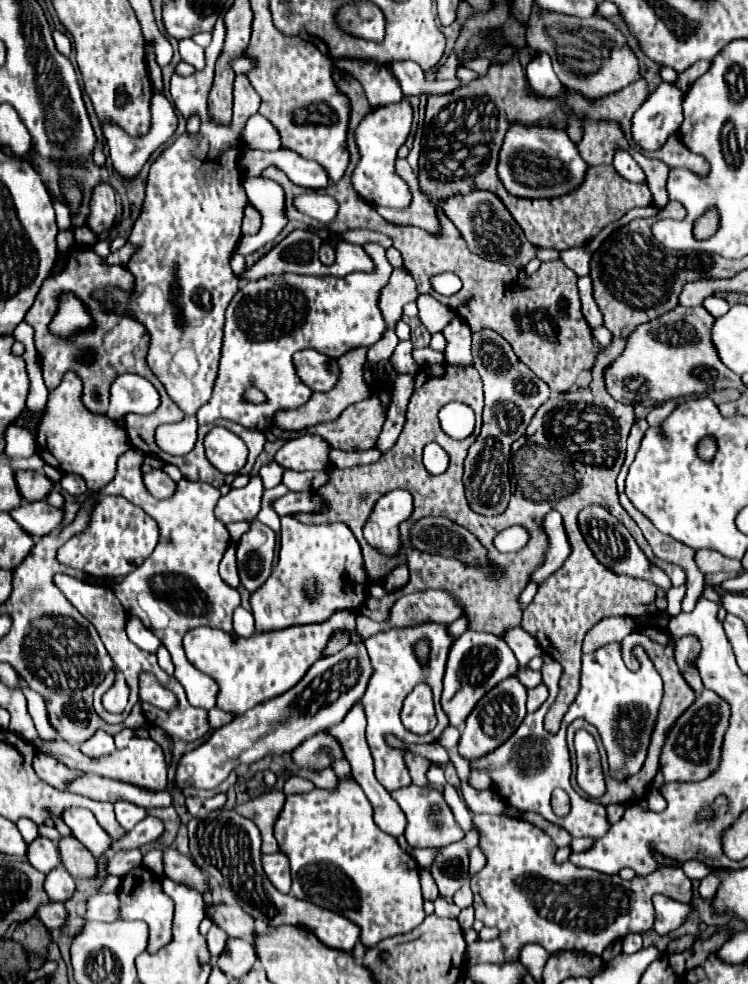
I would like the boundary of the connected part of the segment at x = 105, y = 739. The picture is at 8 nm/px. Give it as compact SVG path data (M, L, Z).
M96 731L96 735L92 739L88 739L86 743L80 745L80 751L88 757L102 757L102 755L114 753L116 747L114 747L112 735L108 735L106 731Z

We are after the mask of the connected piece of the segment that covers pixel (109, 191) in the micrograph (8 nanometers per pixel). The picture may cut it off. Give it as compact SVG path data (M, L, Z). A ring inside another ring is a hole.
M106 183L98 185L92 193L92 201L90 201L92 213L88 217L88 227L96 233L96 235L106 235L114 223L116 217L116 205L114 205L114 189Z

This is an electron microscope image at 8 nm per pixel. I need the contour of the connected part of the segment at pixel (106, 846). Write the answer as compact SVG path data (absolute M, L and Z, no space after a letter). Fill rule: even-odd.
M64 809L62 813L64 823L70 827L72 835L92 853L92 855L106 855L110 851L110 837L98 825L96 817L88 809Z

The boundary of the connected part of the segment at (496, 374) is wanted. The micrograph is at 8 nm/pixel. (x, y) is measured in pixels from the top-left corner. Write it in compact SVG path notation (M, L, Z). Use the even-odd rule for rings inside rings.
M480 329L472 333L472 357L484 383L484 423L476 441L468 447L464 461L464 489L472 511L480 515L500 515L506 511L510 501L510 479L508 459L510 445L524 435L536 409L550 397L550 387L530 371L512 351L510 343L504 341L492 329Z

